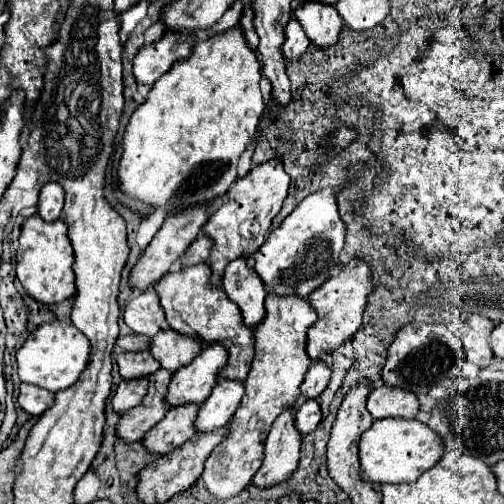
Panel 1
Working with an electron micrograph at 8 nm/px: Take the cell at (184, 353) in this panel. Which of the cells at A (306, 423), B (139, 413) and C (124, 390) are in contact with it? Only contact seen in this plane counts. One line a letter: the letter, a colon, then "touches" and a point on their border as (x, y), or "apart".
A: apart
B: touches (166, 369)
C: apart

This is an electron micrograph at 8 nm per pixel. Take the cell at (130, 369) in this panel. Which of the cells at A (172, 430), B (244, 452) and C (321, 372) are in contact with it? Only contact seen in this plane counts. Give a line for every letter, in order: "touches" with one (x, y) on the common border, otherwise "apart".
A: apart
B: apart
C: apart

